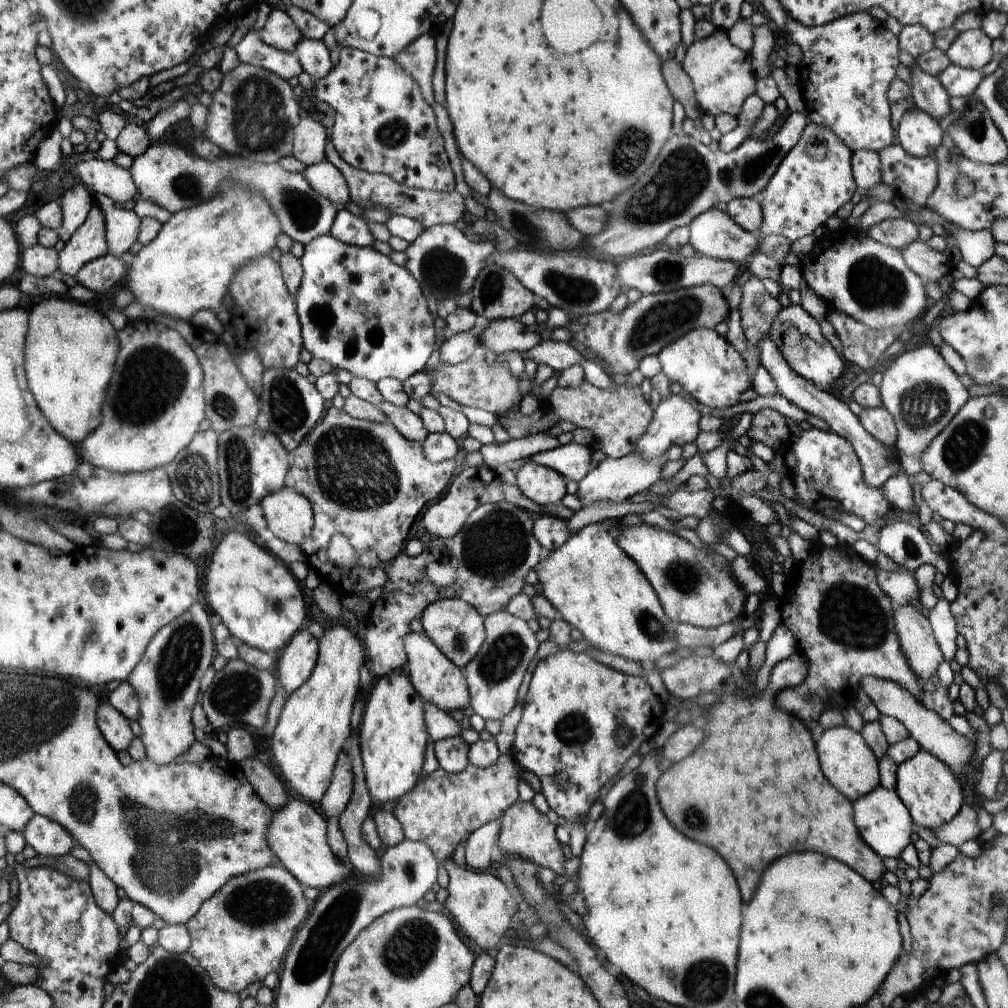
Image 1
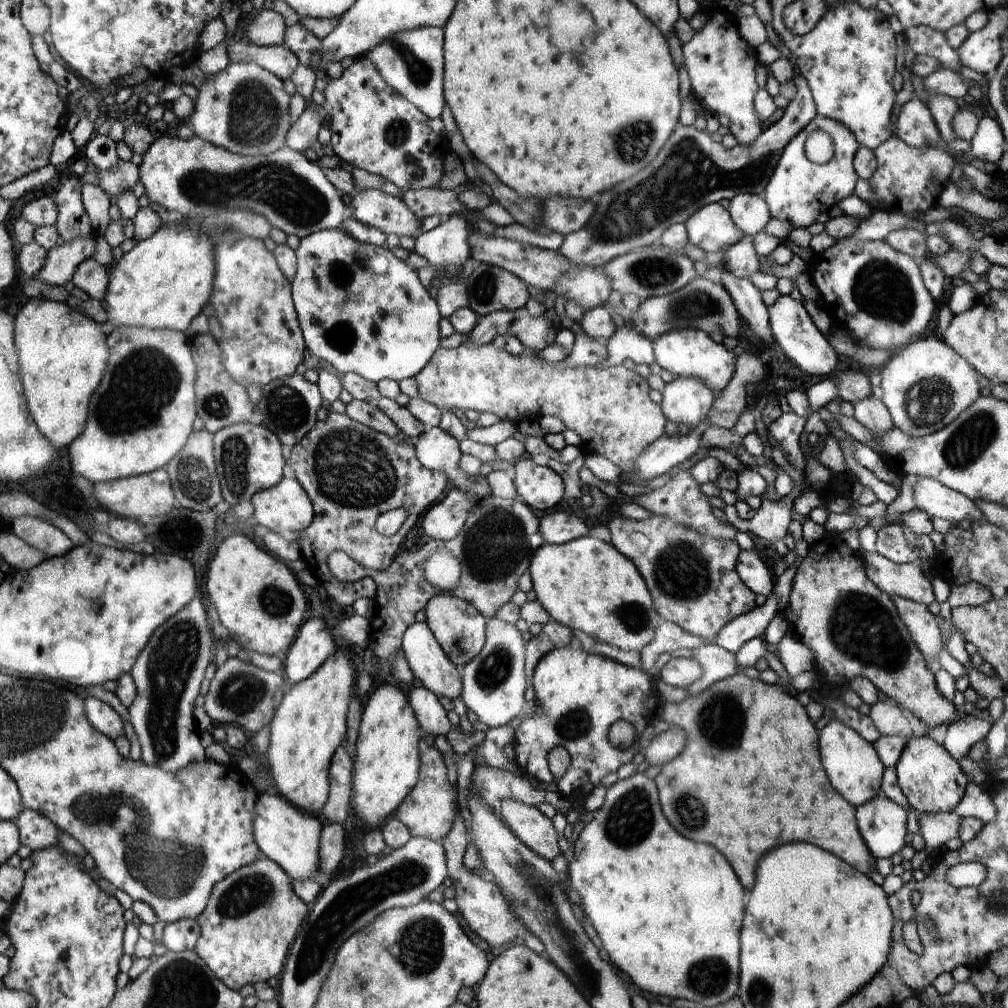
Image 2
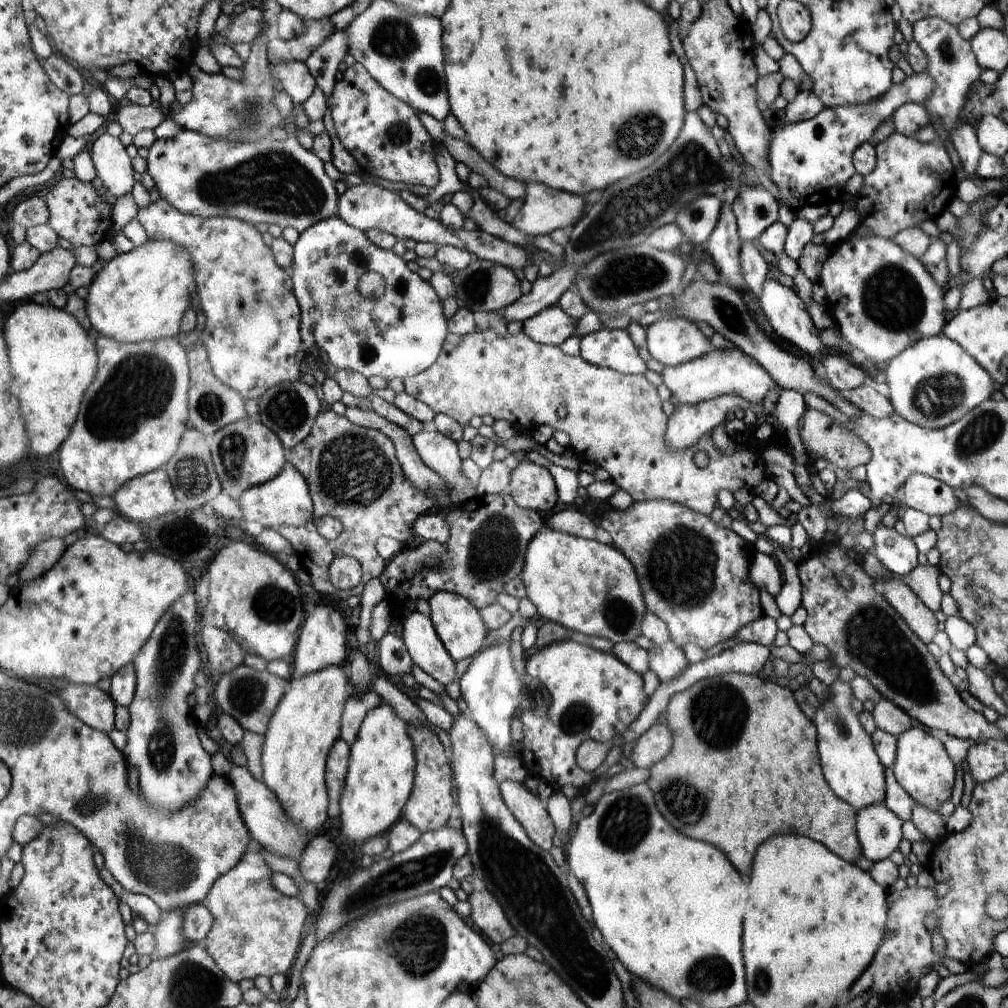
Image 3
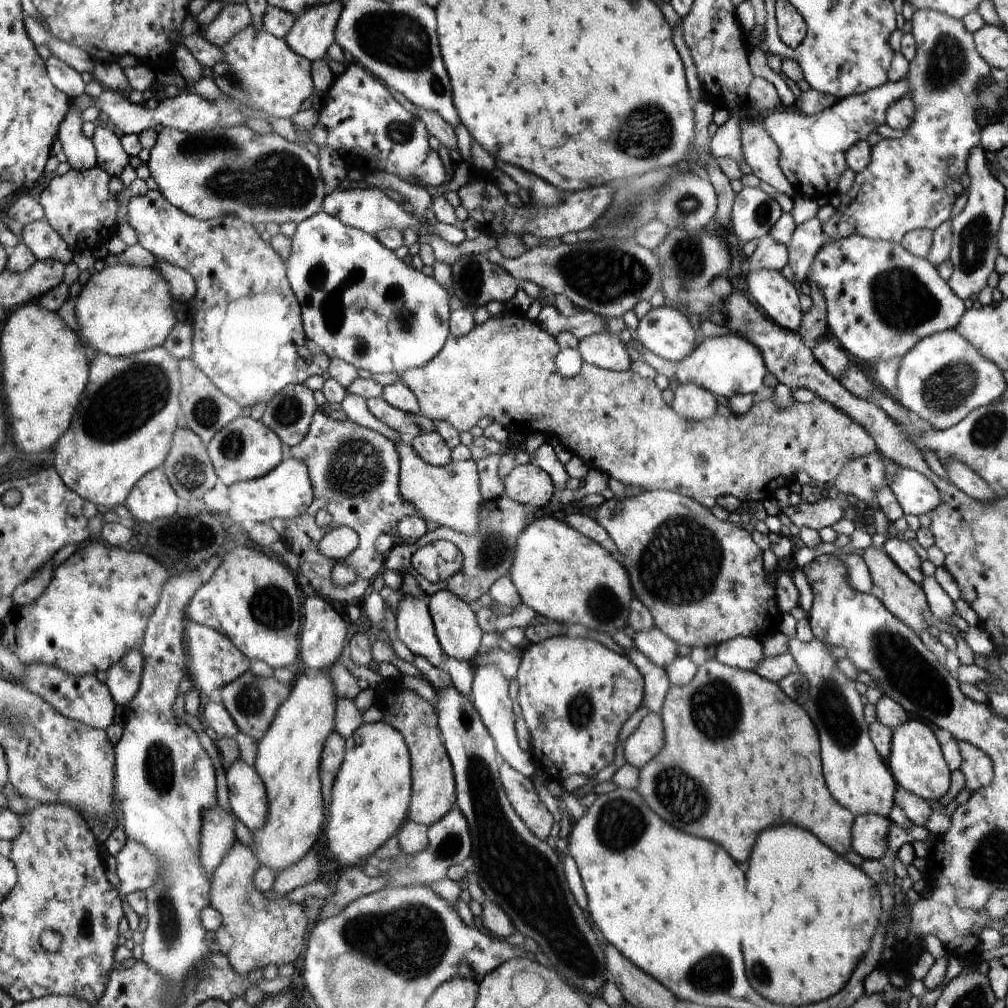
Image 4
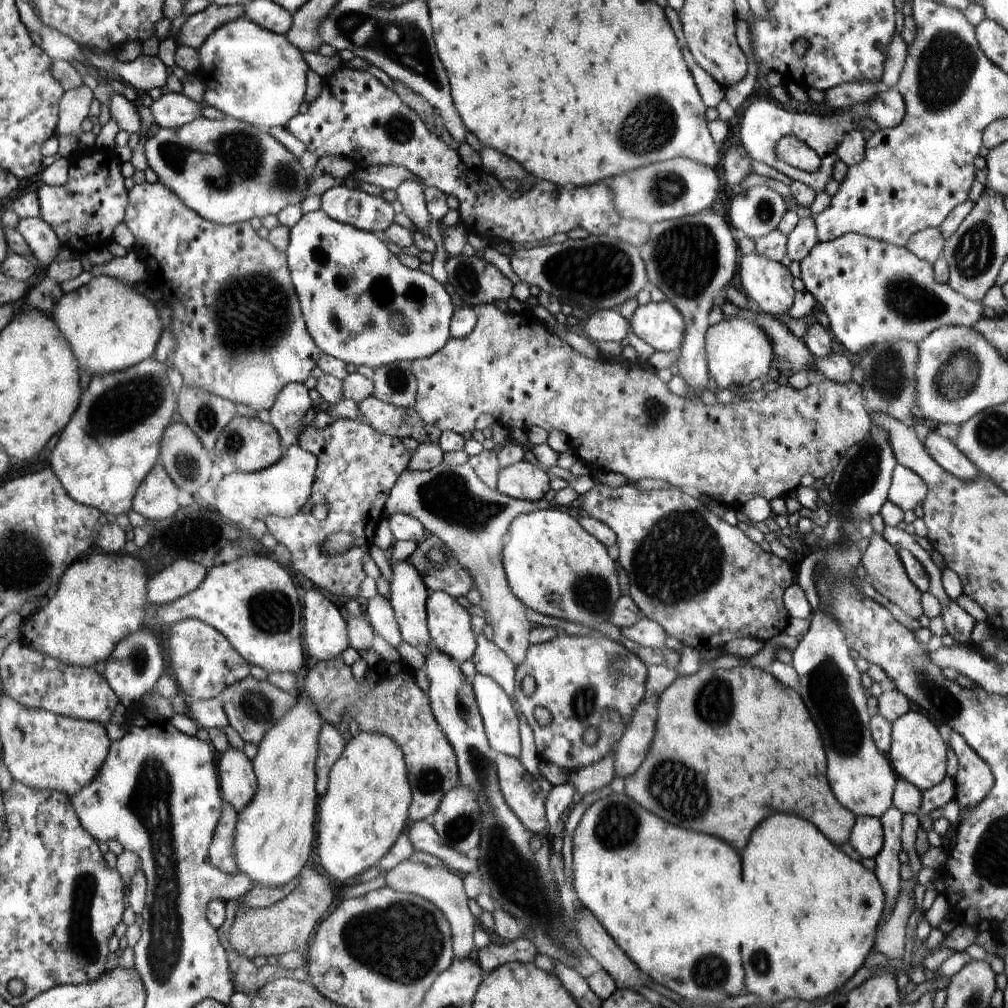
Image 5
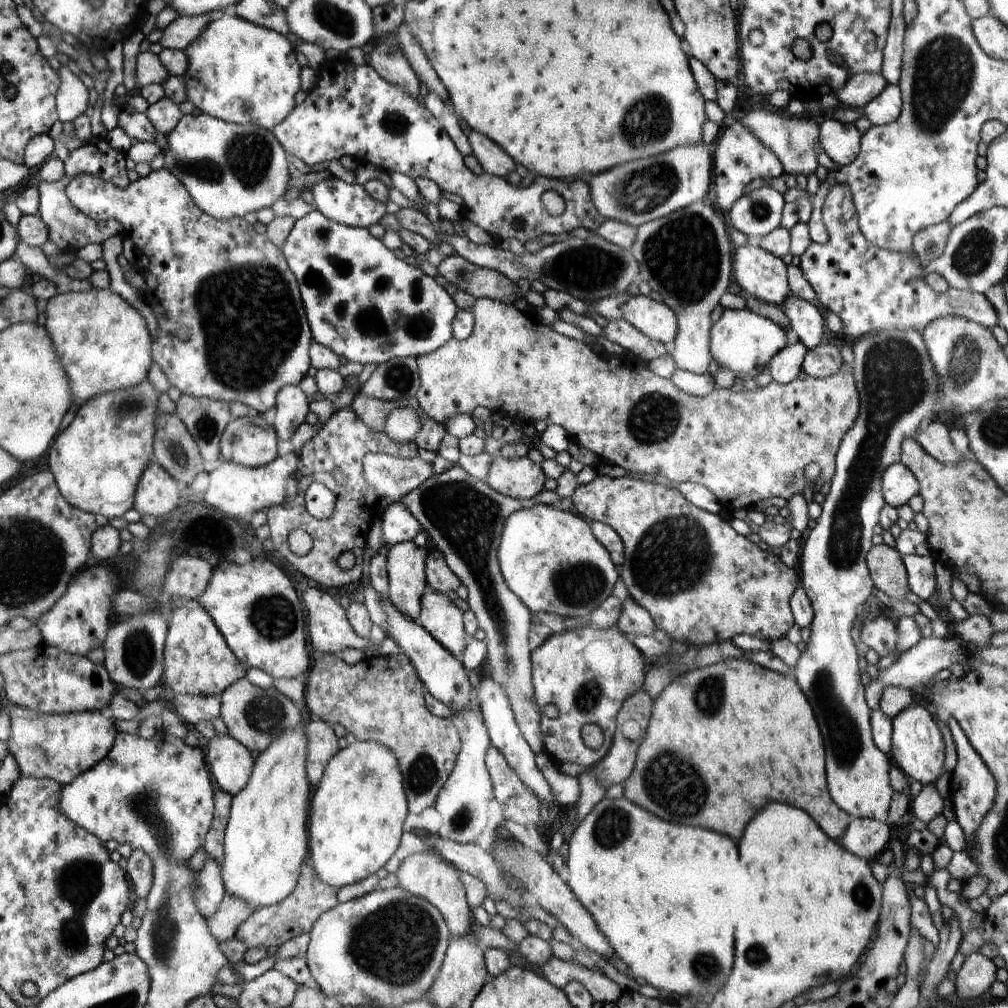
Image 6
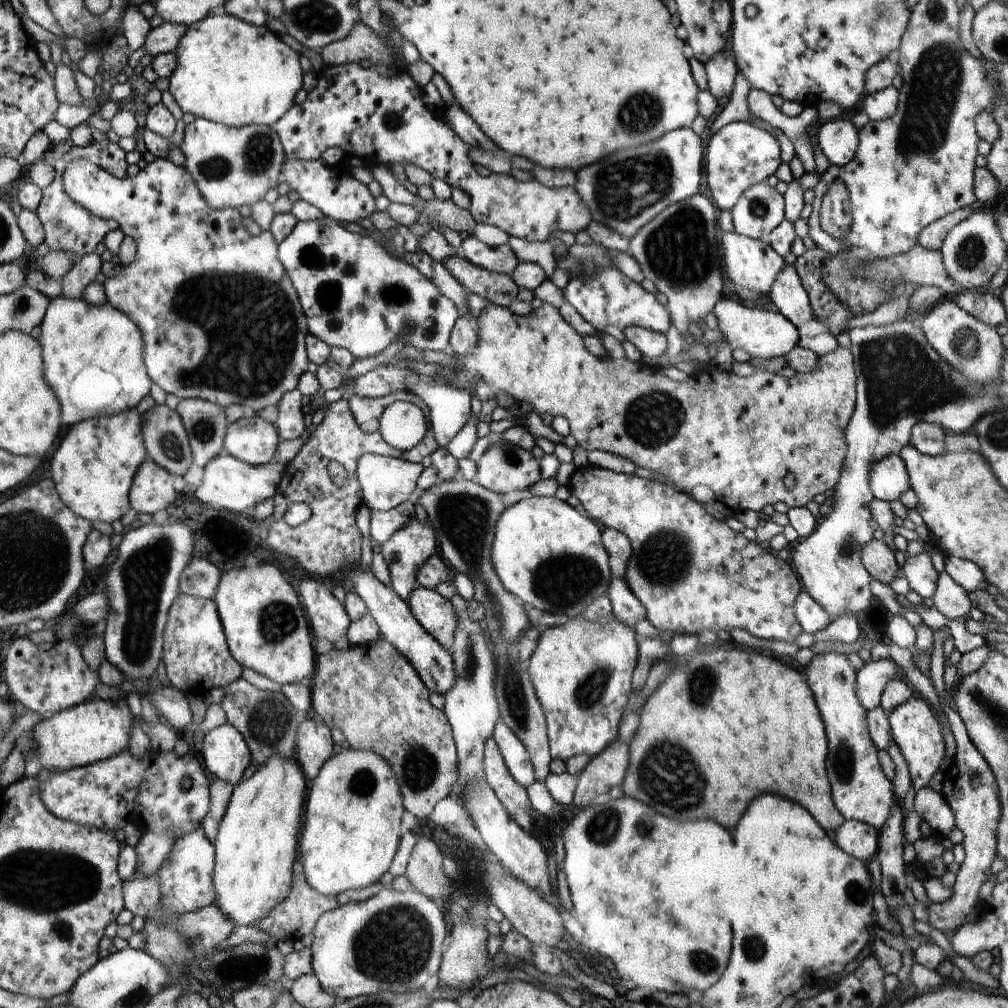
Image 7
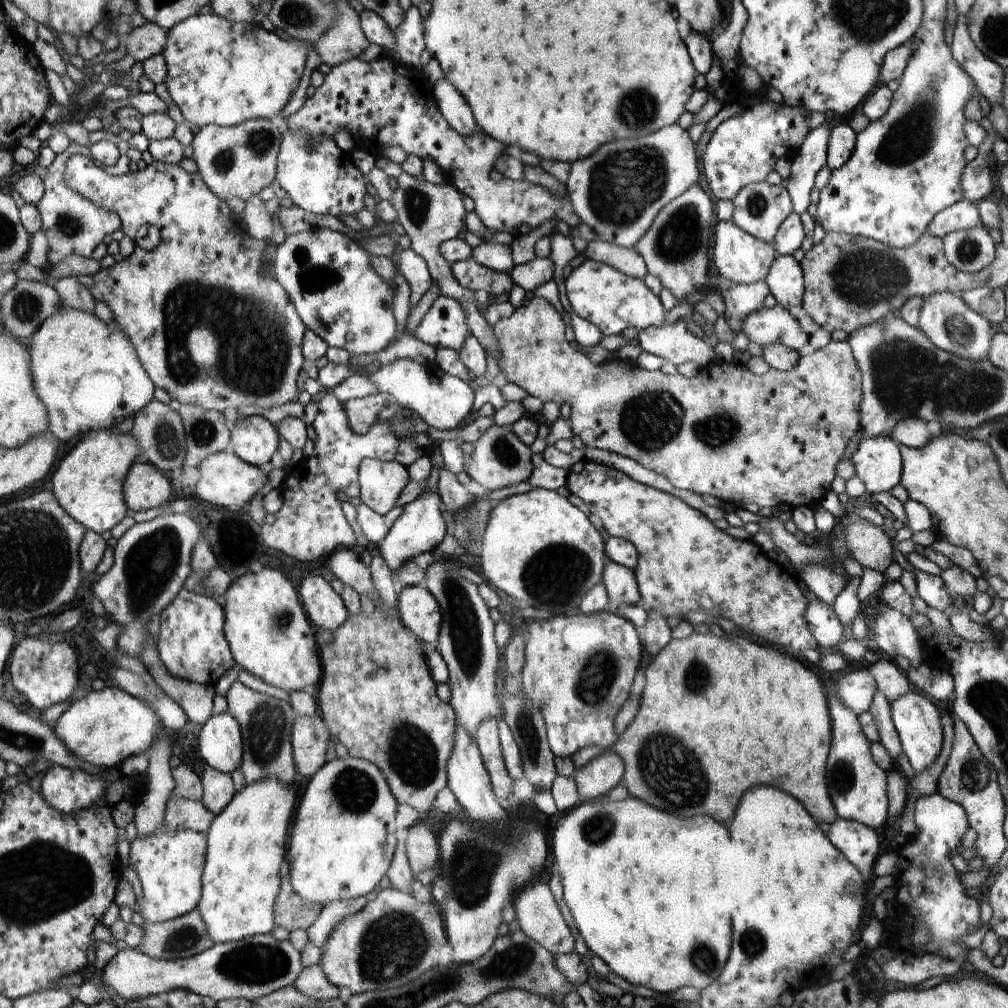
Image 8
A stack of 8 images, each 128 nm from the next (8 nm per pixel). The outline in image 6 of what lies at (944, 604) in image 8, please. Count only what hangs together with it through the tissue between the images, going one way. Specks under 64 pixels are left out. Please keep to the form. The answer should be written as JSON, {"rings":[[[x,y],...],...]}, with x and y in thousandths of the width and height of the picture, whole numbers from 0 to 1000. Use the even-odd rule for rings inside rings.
{"rings":[[[894,551],[900,567],[901,581],[915,595],[925,596],[929,587],[929,572],[925,552]]]}

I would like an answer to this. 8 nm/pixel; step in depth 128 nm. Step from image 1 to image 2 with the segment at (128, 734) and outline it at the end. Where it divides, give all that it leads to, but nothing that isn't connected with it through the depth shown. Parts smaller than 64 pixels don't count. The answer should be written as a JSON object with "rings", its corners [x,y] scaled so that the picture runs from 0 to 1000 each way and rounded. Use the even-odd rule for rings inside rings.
{"rings":[[[86,688],[83,690],[85,712],[95,724],[99,725],[99,728],[112,735],[124,729],[121,712],[109,698]]]}

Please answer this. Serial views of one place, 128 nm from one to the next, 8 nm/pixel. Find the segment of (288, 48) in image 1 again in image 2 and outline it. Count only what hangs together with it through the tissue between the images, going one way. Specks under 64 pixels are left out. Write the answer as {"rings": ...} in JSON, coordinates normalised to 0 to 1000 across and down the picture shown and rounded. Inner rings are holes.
{"rings":[[[271,8],[251,13],[244,25],[244,36],[254,46],[280,46],[282,45],[282,30],[284,20]]]}

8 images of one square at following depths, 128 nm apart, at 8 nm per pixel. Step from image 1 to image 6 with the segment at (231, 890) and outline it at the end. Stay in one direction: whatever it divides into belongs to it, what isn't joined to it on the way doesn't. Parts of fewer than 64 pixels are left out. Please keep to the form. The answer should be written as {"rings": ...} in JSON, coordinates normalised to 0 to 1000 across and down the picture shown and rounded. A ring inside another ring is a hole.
{"rings":[[[214,784],[212,787],[213,805],[208,823],[202,831],[202,843],[205,848],[214,853],[214,857],[218,857],[220,861],[220,853],[222,853],[222,824],[228,812],[228,800],[230,800],[230,791],[226,790],[220,784]],[[305,856],[300,857],[298,869],[294,881],[286,891],[282,891],[280,895],[266,899],[262,905],[254,906],[245,911],[236,921],[232,931],[240,933],[246,942],[250,940],[262,939],[265,941],[276,941],[282,935],[298,929],[298,927],[306,927],[313,918],[313,913],[331,901],[335,896],[333,882],[325,877],[321,877],[315,867],[312,865],[312,861]]]}

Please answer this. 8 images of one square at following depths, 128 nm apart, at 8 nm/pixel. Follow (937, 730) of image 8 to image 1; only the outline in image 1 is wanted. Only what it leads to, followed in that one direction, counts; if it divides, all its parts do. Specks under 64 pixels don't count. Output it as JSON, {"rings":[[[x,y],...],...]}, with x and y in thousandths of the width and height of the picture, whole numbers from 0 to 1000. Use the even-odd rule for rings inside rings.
{"rings":[[[915,741],[907,752],[891,759],[889,770],[887,785],[901,803],[909,821],[920,821],[929,825],[935,817],[940,817],[952,806],[956,792],[952,776],[937,756],[921,748]]]}

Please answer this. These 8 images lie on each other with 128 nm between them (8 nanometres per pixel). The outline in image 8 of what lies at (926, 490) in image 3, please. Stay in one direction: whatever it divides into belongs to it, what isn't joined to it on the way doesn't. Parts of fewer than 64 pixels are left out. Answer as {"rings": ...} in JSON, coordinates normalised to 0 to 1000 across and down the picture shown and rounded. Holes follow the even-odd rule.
{"rings":[[[878,433],[854,435],[844,454],[860,491],[883,488],[893,480],[895,454],[891,439]]]}

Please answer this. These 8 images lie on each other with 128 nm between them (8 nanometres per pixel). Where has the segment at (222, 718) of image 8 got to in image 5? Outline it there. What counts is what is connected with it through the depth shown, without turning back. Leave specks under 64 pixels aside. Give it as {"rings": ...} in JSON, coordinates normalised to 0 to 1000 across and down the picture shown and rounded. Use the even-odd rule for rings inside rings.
{"rings":[[[228,739],[218,748],[214,758],[220,793],[236,808],[246,802],[256,782],[251,758],[240,743]]]}

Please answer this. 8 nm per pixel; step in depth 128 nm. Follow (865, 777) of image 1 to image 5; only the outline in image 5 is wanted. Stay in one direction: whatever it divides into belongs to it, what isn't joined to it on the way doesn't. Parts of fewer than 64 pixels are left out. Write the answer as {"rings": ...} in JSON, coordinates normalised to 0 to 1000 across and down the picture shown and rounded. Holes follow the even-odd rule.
{"rings":[[[817,603],[807,605],[803,626],[786,646],[786,661],[794,673],[792,687],[804,704],[804,710],[815,730],[819,744],[819,774],[829,794],[849,811],[873,812],[886,799],[886,786],[891,770],[880,749],[875,748],[863,730],[864,714],[859,685],[853,678],[853,667],[843,651],[843,641]]]}

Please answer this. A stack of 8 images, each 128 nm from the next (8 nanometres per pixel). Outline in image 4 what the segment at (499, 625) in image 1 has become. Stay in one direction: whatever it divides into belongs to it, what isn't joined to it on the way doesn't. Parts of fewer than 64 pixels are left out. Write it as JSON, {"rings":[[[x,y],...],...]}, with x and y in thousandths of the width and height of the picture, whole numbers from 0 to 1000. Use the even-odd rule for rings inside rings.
{"rings":[[[472,661],[466,696],[468,696],[478,718],[489,733],[493,747],[496,748],[498,754],[506,758],[510,764],[516,765],[520,770],[527,771],[528,768],[531,768],[534,753],[528,744],[520,745],[514,738],[512,722],[510,721],[512,709],[508,704],[509,699],[504,688],[504,679],[504,675],[498,671],[498,667],[492,661]]]}

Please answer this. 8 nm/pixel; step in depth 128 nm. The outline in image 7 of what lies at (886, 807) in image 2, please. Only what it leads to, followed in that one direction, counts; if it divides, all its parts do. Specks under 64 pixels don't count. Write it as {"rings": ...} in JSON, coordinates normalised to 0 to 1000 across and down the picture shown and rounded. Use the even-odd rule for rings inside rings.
{"rings":[[[838,813],[824,828],[837,845],[860,856],[869,849],[872,842],[872,822],[858,815]]]}

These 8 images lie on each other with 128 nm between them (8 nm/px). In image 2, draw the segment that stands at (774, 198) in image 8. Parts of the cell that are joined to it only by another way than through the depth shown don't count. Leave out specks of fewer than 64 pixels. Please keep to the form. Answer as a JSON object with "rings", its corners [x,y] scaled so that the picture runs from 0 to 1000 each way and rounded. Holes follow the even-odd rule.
{"rings":[[[736,191],[731,192],[724,198],[722,212],[726,215],[728,222],[740,233],[749,235],[765,217],[762,210],[762,202],[756,193]]]}

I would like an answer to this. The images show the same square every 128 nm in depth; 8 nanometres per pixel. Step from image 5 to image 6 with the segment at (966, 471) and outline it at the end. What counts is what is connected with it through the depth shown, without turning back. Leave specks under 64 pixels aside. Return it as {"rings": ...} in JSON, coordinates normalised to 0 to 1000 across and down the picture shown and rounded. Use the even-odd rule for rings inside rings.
{"rings":[[[928,416],[922,421],[921,425],[909,433],[909,438],[915,442],[917,448],[920,448],[925,454],[937,460],[950,460],[956,456],[955,450],[952,450],[940,433],[941,427],[937,422],[936,417]]]}

